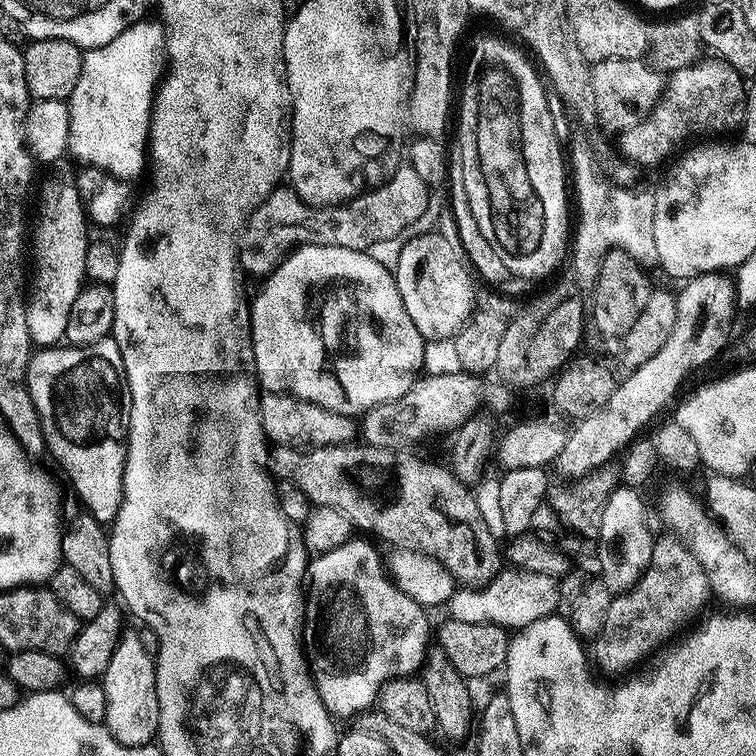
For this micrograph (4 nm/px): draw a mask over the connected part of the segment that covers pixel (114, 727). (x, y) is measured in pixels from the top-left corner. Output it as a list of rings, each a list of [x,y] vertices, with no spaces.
[[[125,631],[121,635],[110,666],[106,666],[102,683],[106,690],[106,718],[104,724],[120,742],[128,746],[151,744],[160,731],[158,690],[156,689],[156,661],[142,646],[139,631]]]

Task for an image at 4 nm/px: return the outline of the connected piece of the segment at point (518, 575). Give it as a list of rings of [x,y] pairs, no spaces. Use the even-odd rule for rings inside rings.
[[[502,570],[489,584],[479,588],[457,587],[448,599],[447,615],[458,622],[497,624],[509,630],[519,630],[553,615],[561,607],[557,577],[523,570]]]

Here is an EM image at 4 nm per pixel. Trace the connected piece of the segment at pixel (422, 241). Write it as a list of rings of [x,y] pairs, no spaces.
[[[439,231],[410,238],[402,247],[394,275],[406,314],[410,314],[415,332],[422,334],[425,342],[455,338],[477,307],[473,273],[465,257],[457,248],[450,246],[447,235]]]

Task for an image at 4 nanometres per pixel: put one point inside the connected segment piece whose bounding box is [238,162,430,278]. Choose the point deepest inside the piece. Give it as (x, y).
(282, 221)

